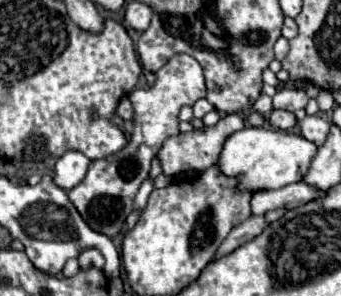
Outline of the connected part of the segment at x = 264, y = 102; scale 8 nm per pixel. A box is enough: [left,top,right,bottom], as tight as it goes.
[253,94,273,116]

